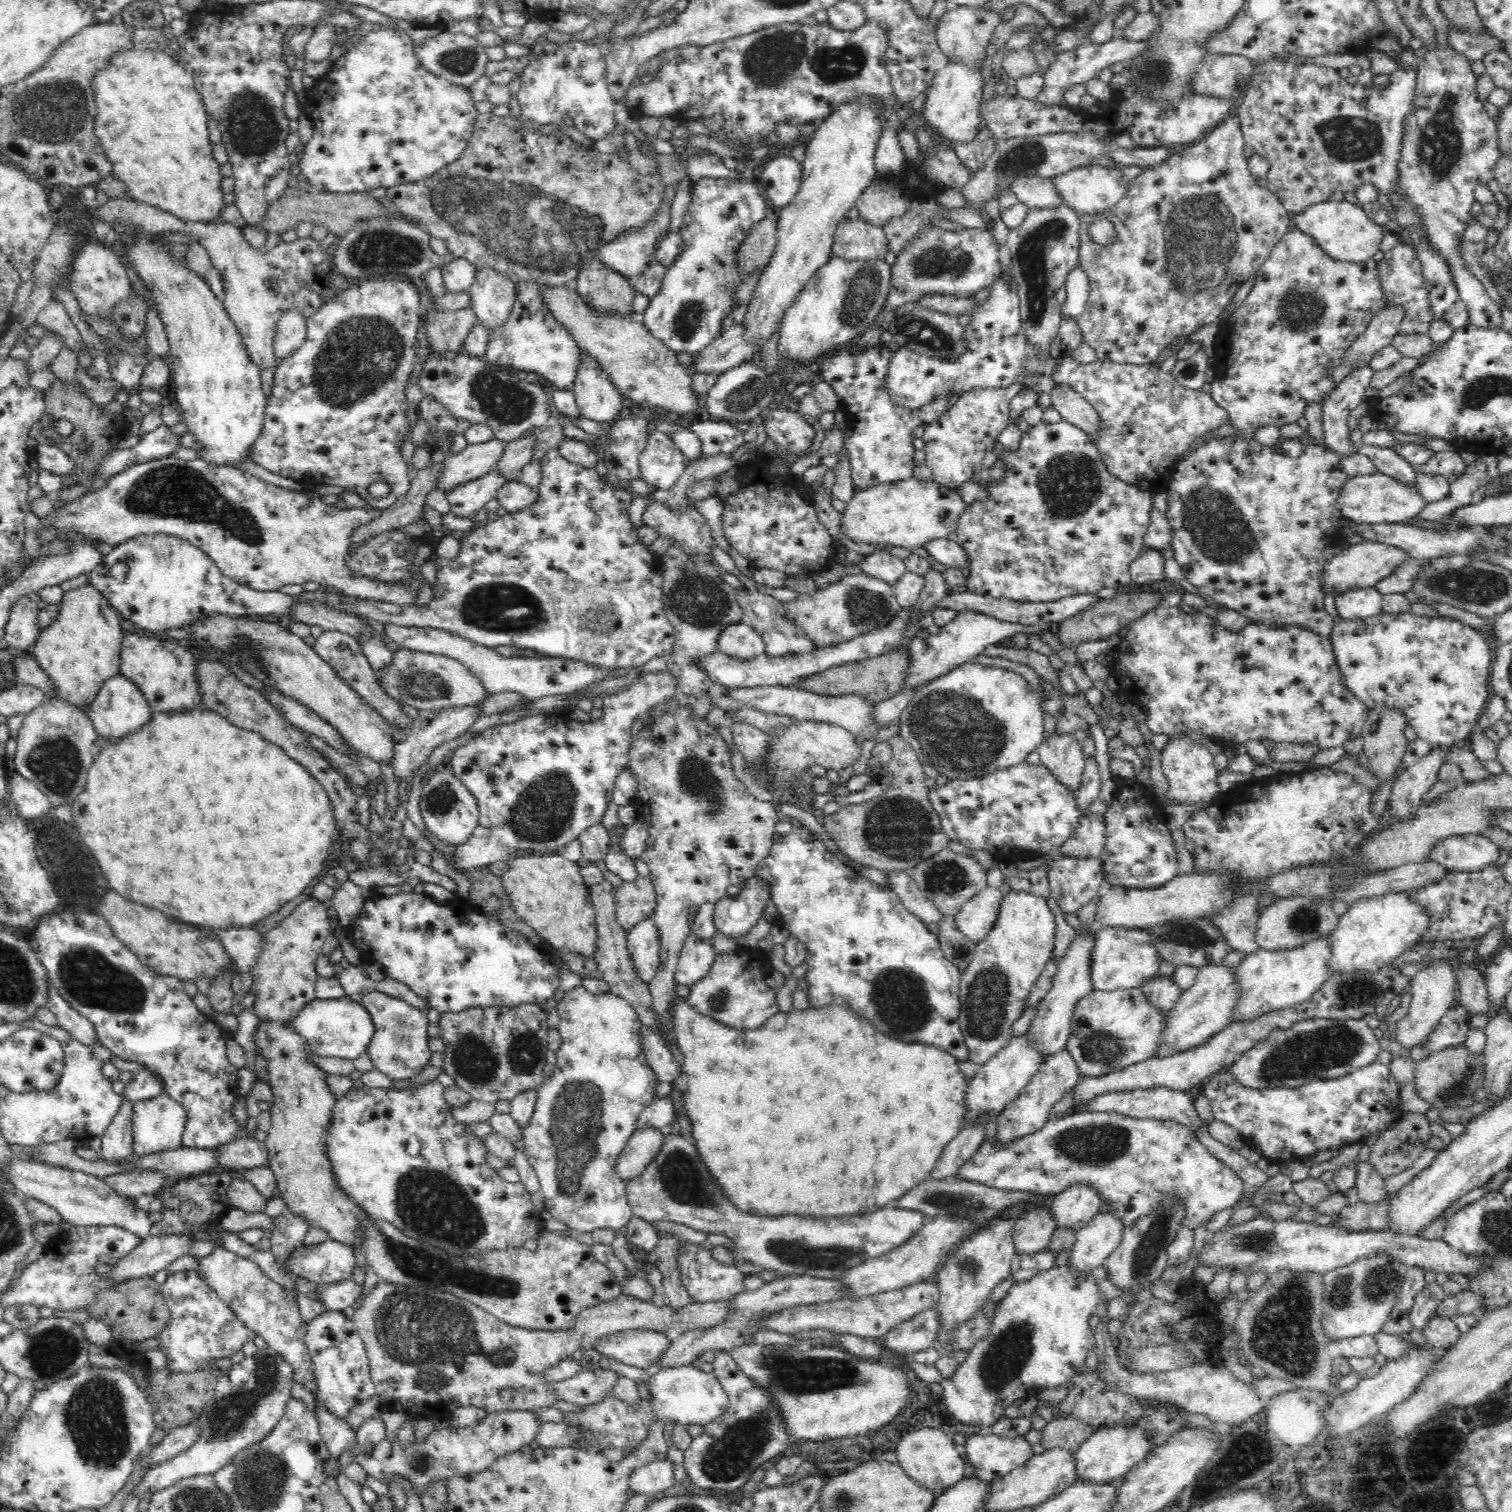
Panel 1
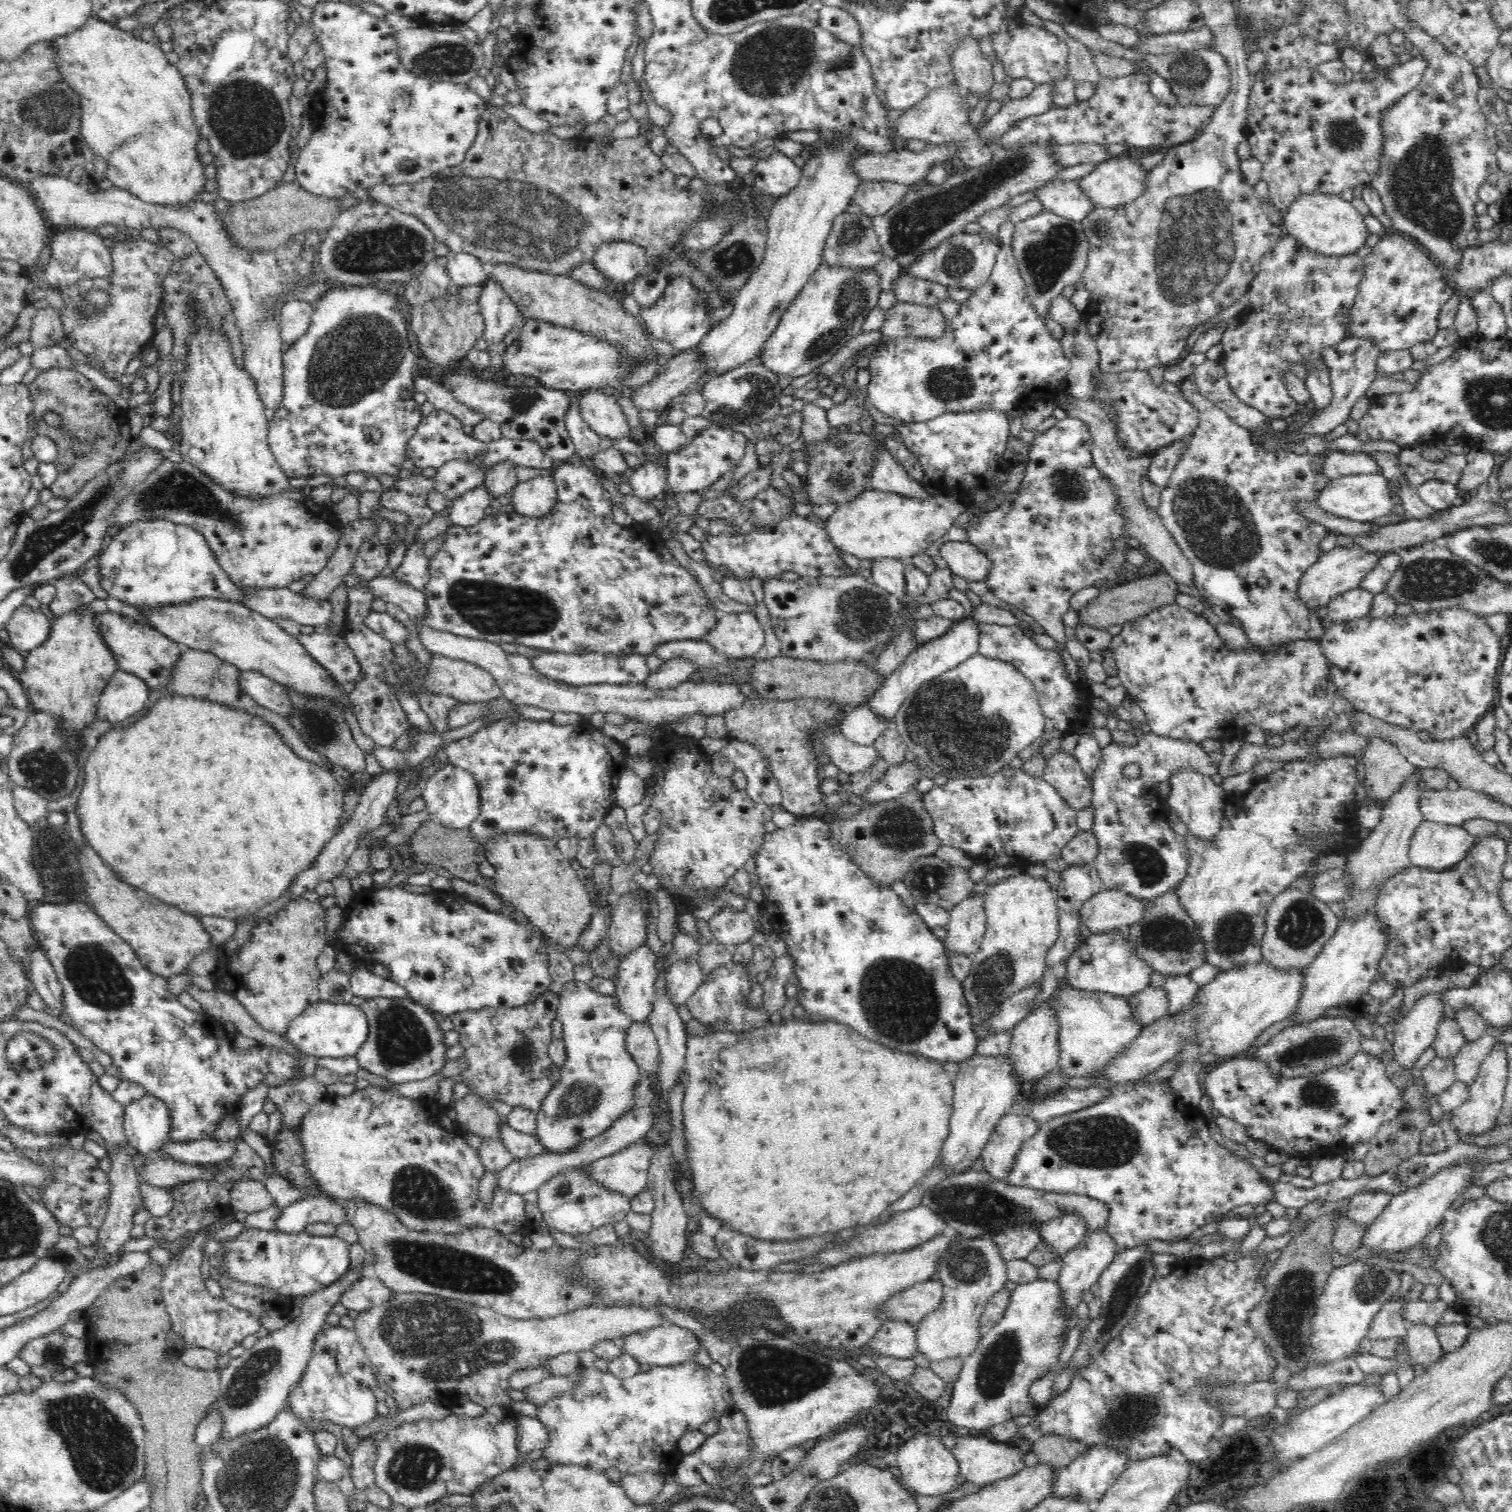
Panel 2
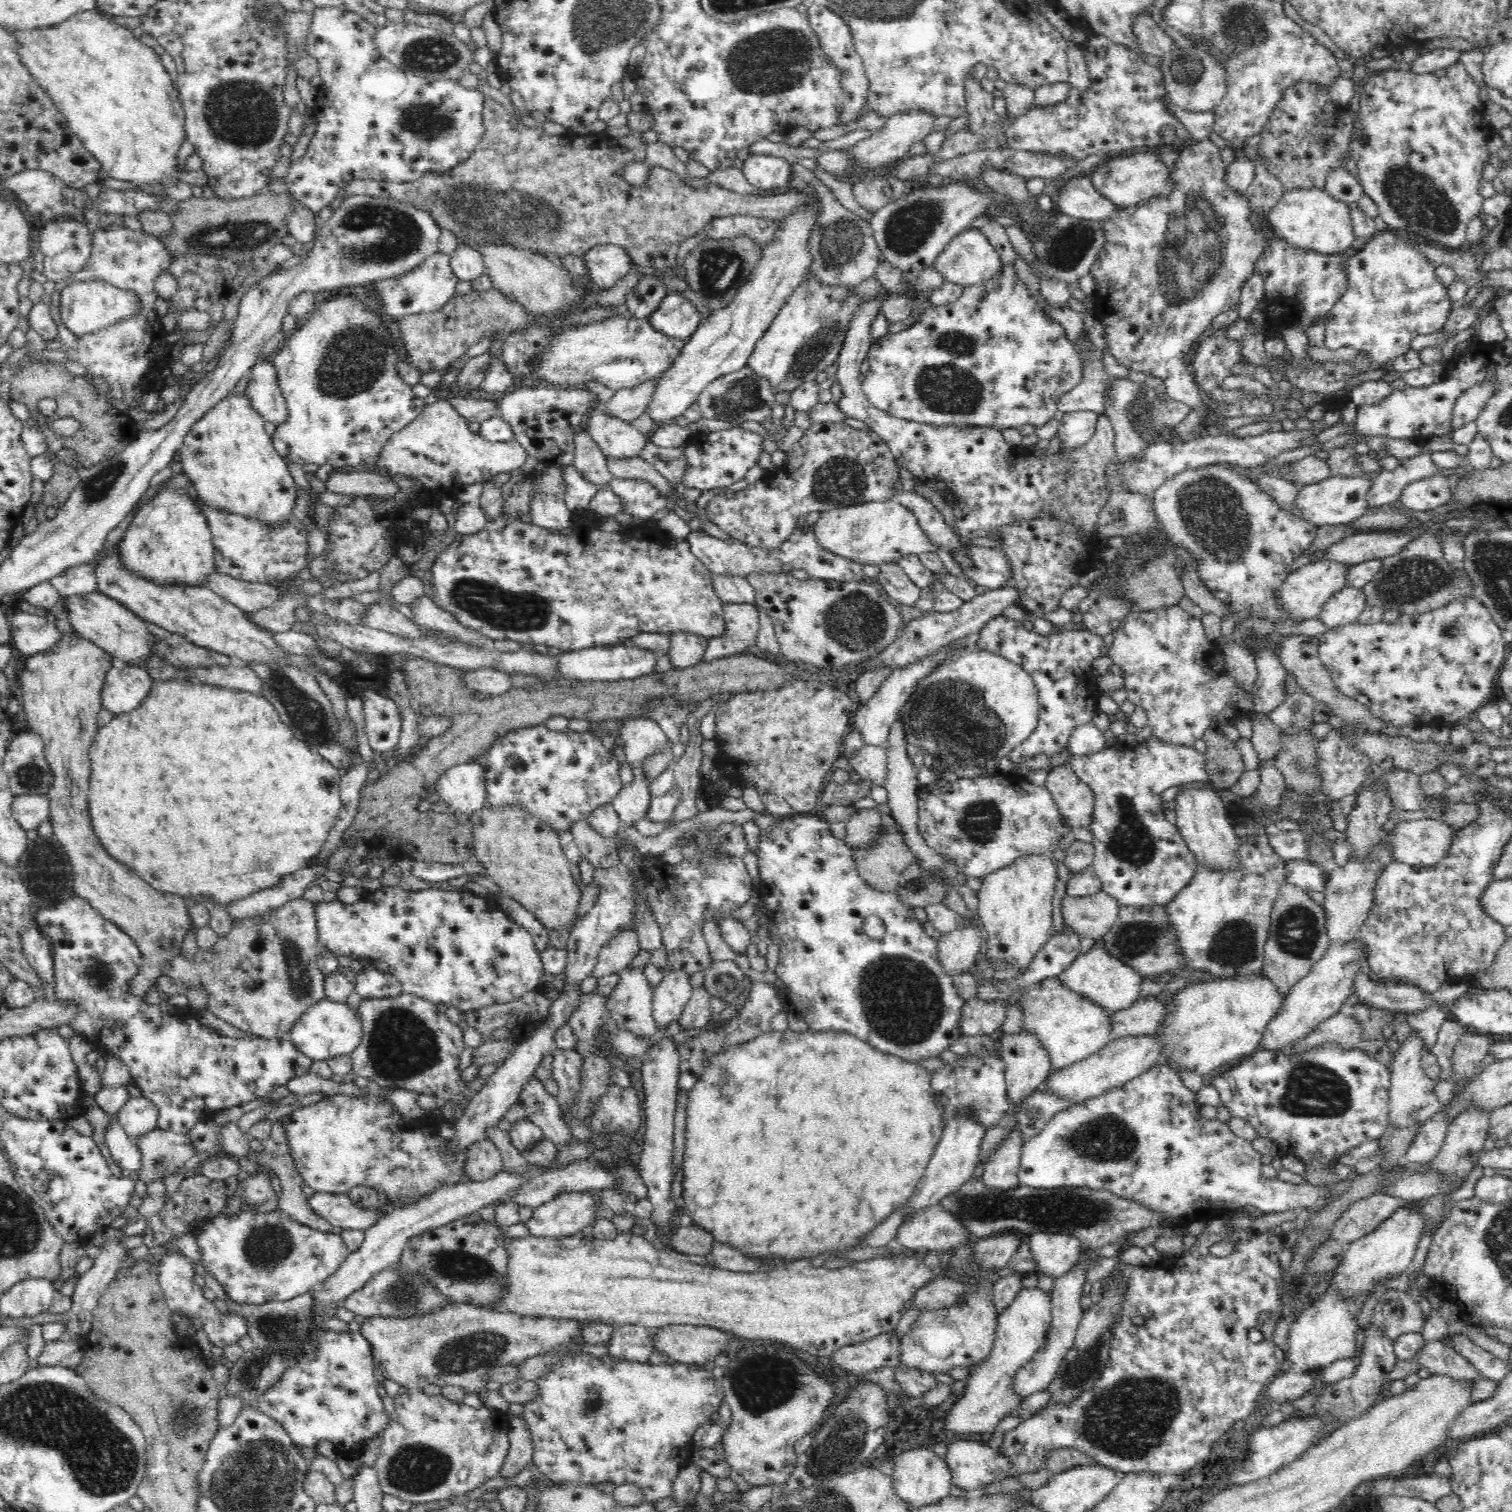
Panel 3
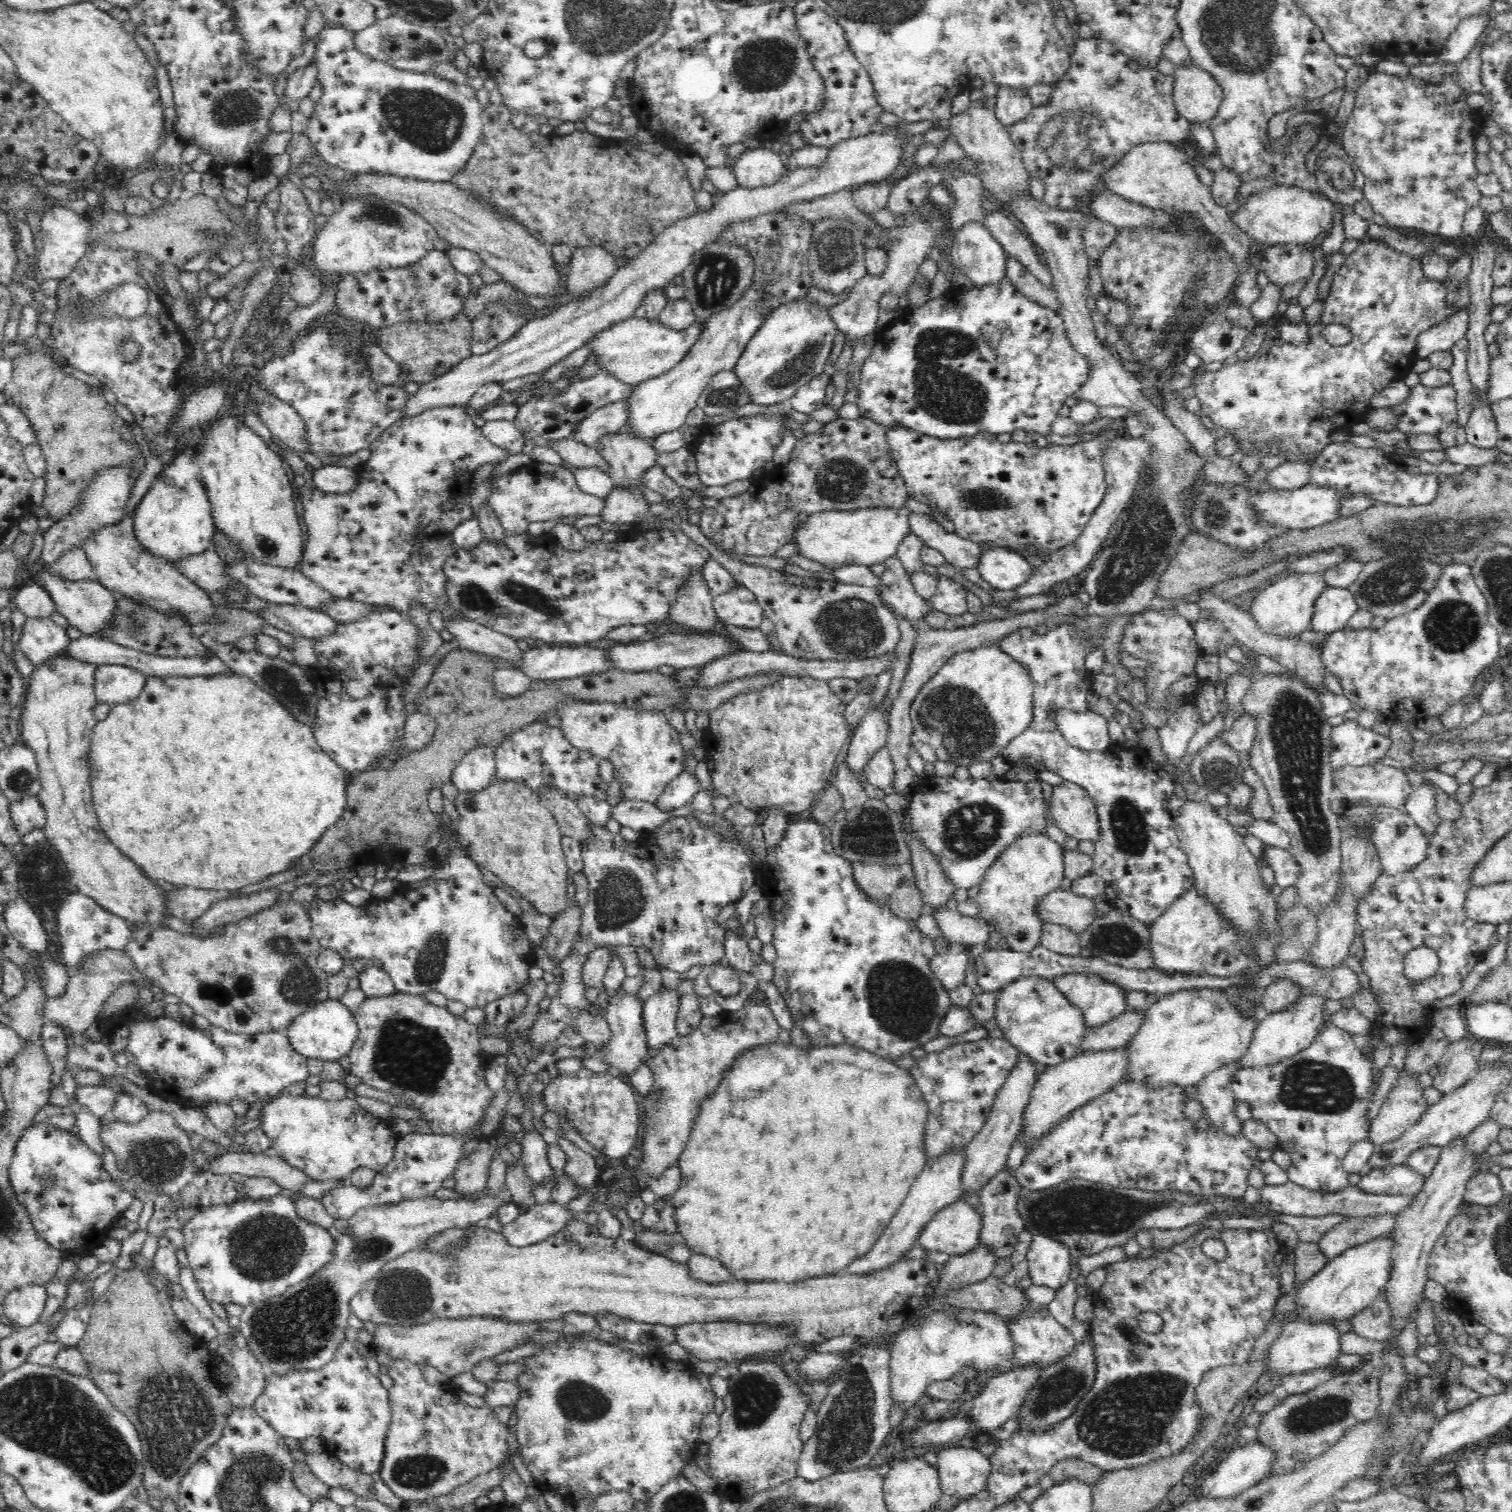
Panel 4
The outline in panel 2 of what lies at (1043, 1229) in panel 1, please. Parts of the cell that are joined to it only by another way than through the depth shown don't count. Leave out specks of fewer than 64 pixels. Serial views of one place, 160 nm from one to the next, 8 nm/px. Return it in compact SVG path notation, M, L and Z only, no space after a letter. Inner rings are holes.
M1030 1223L1006 1227L1001 1234L993 1238L999 1257L1006 1263L1026 1258L1042 1240L1038 1229L1038 1225Z

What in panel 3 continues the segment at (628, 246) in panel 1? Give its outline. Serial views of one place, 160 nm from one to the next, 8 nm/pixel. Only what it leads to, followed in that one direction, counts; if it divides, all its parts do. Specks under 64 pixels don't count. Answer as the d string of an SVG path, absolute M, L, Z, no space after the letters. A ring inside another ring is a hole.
M615 245L594 246L582 258L587 275L598 291L613 288L633 267L622 247Z

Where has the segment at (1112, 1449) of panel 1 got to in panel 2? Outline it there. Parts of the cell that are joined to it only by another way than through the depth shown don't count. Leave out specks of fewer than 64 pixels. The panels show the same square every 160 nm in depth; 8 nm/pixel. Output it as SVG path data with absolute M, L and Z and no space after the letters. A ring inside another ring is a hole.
M1092 1446L1086 1452L1082 1452L1067 1467L1055 1471L1054 1483L1051 1484L1054 1488L1052 1488L1050 1496L1058 1499L1082 1500L1094 1505L1104 1497L1117 1478L1126 1470L1128 1462L1123 1454L1119 1454L1107 1446Z

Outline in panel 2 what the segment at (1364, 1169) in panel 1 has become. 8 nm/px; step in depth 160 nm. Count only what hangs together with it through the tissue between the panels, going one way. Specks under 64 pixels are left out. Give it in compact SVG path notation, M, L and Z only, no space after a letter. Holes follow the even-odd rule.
M1362 1191L1351 1197L1344 1216L1354 1225L1367 1229L1390 1205L1393 1195L1382 1191Z

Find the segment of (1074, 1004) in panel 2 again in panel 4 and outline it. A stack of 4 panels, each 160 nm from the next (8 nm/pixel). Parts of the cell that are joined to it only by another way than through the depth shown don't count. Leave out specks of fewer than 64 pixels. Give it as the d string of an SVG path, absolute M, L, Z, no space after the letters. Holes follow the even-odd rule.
M1020 977L1006 983L995 994L995 1016L1002 1036L1032 1062L1054 1066L1079 1054L1079 1044L1087 1029L1080 1010L1070 1005L1052 980L1042 977Z

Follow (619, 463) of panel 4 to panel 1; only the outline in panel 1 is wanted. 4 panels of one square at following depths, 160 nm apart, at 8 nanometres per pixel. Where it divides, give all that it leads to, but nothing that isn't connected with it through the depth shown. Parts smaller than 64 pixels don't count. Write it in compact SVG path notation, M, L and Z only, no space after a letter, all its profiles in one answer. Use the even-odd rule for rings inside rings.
M585 351L573 392L580 412L600 424L614 423L620 417L622 409L628 405L610 383L608 375Z

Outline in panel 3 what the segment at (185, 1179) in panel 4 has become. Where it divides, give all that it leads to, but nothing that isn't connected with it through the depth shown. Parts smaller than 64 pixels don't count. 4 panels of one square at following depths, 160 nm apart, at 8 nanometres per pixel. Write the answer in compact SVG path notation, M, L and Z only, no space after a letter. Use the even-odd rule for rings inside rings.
M158 1125L130 1139L141 1154L135 1176L146 1185L164 1183L166 1178L180 1174L185 1169L184 1164L197 1153L187 1134L164 1130Z

